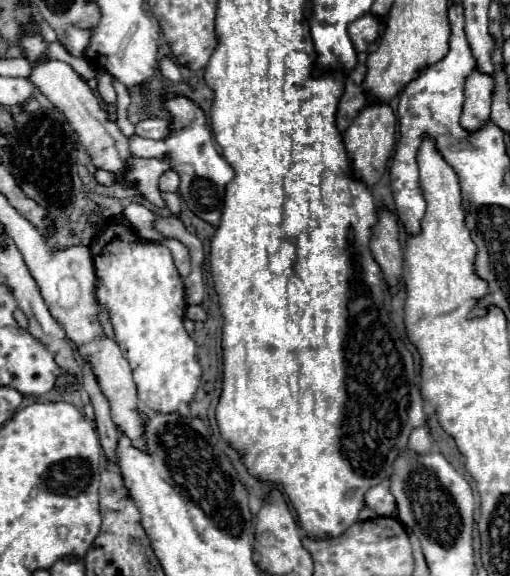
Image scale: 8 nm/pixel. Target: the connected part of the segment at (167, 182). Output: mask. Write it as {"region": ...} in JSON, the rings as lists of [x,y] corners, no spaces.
{"region":[[[171,169],[167,173],[163,173],[161,179],[159,179],[159,189],[175,193],[179,189],[179,175],[175,171],[171,171]]]}

